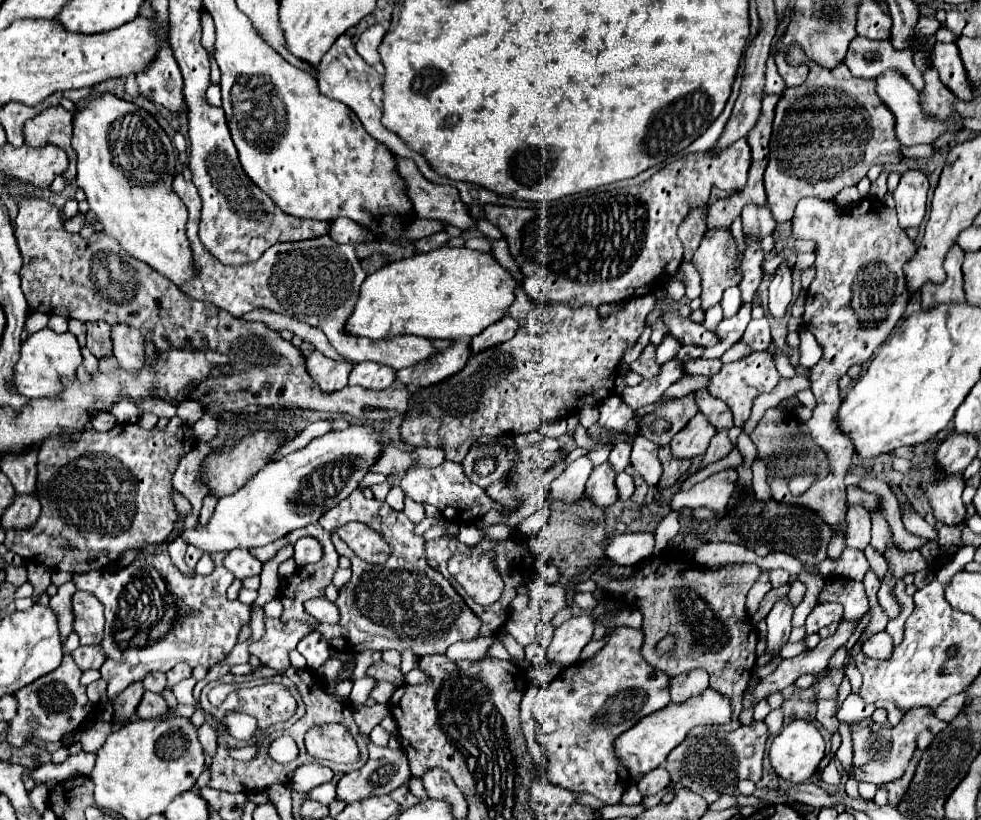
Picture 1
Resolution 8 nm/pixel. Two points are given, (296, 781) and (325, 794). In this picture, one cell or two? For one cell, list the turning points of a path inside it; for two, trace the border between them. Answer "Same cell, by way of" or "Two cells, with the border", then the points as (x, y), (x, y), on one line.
Two cells, with the border (307, 793), (309, 792), (309, 790), (312, 790), (317, 786), (322, 786), (323, 784), (329, 783), (331, 782), (331, 780), (337, 778)

